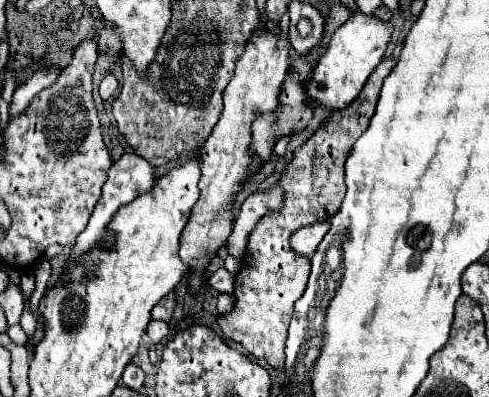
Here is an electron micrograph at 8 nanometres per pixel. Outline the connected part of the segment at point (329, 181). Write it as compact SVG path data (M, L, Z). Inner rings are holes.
M386 56L366 80L360 96L348 108L332 112L330 118L324 120L320 128L294 150L294 158L286 164L282 178L278 180L278 186L284 190L282 208L268 210L250 232L242 270L234 282L236 306L230 314L220 316L218 324L226 338L242 344L244 350L256 358L264 358L272 368L284 368L286 330L294 312L294 302L304 294L310 274L310 260L292 252L290 236L298 228L328 220L340 210L346 192L344 162L352 144L368 126L382 82L394 68L394 62L396 60L392 56Z

